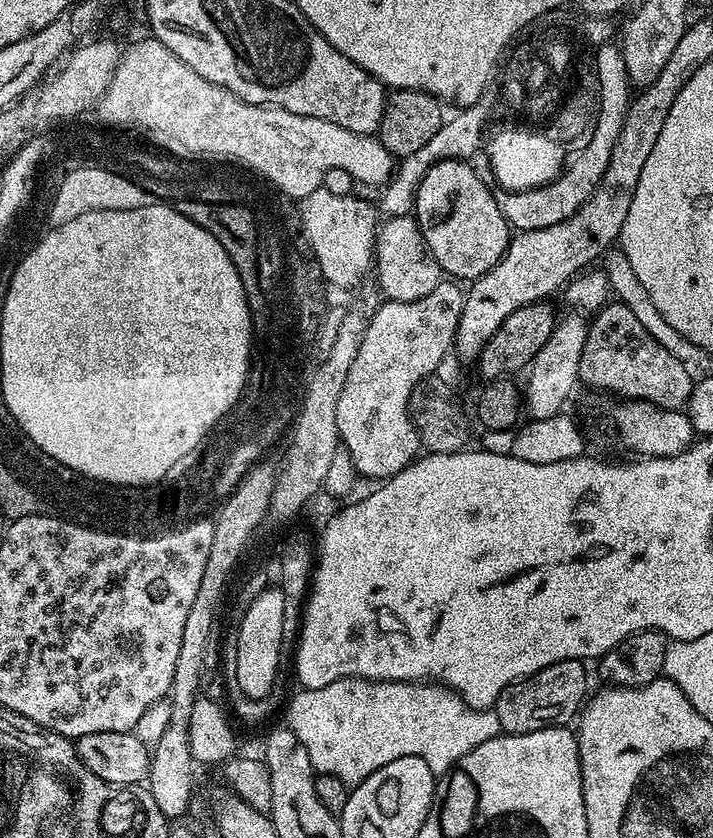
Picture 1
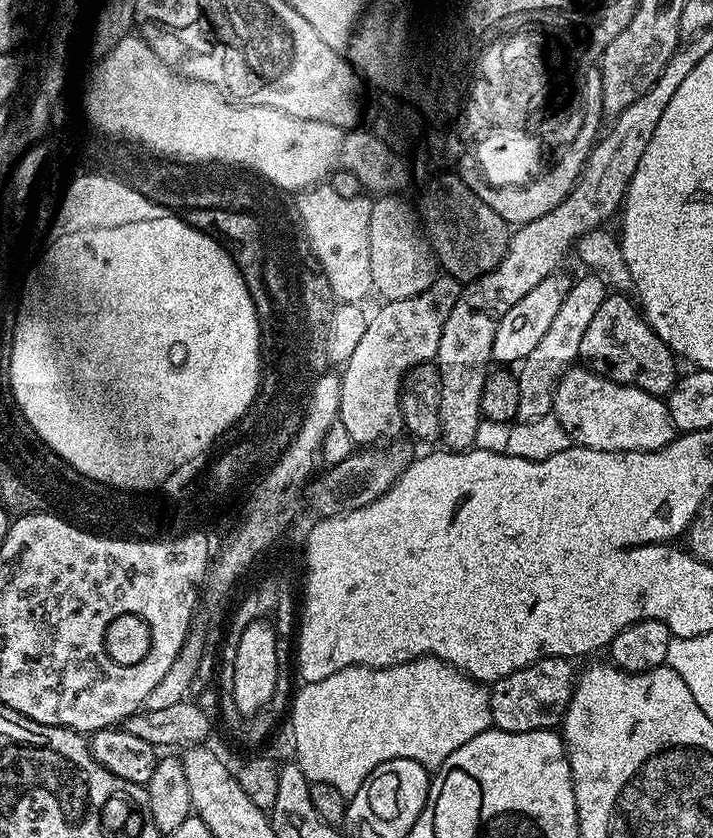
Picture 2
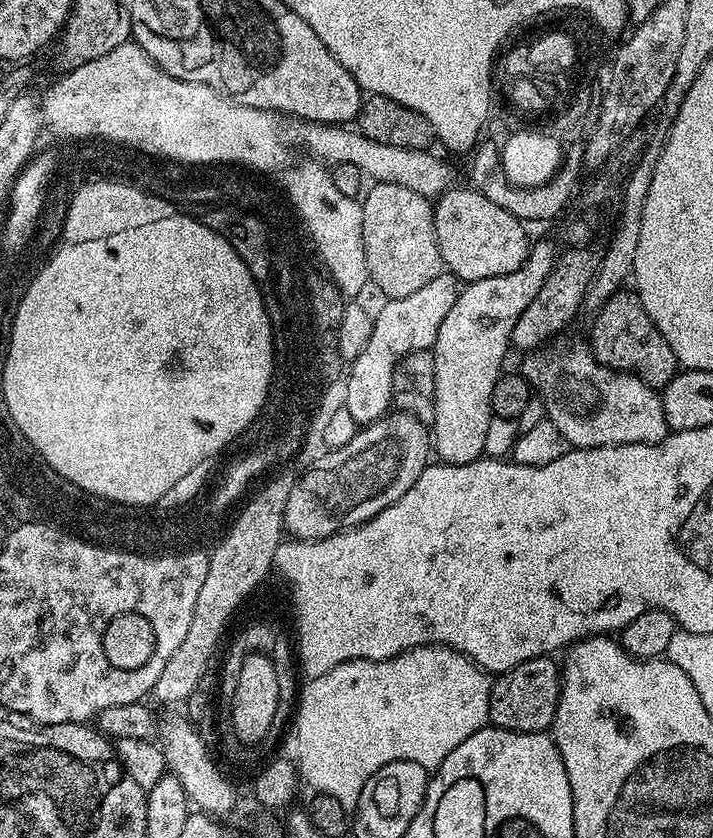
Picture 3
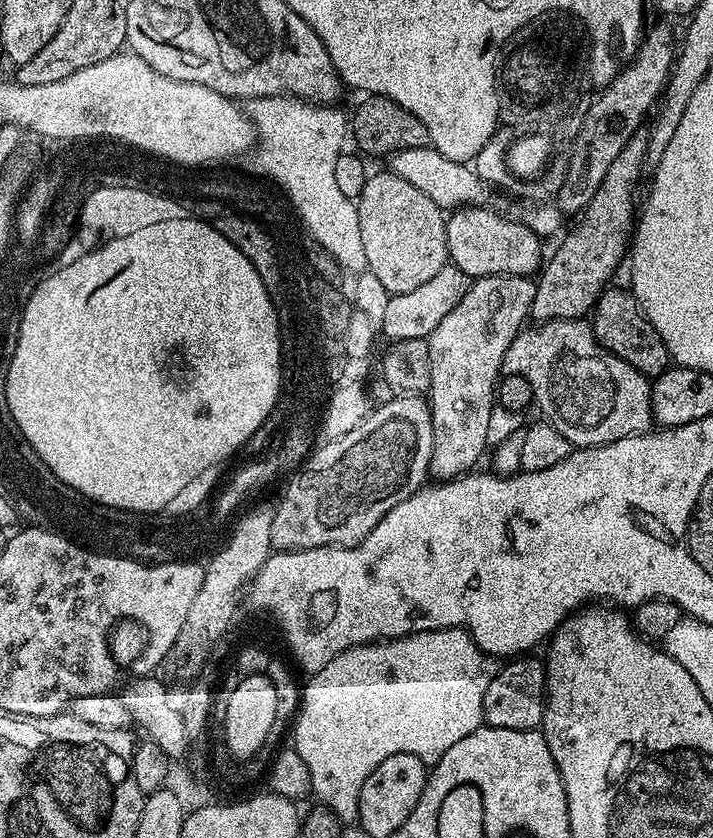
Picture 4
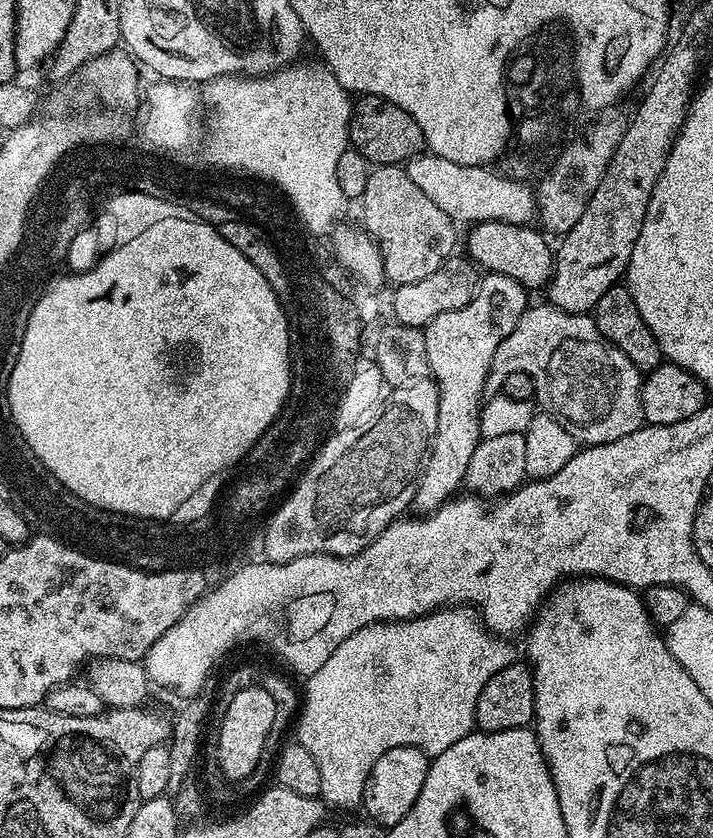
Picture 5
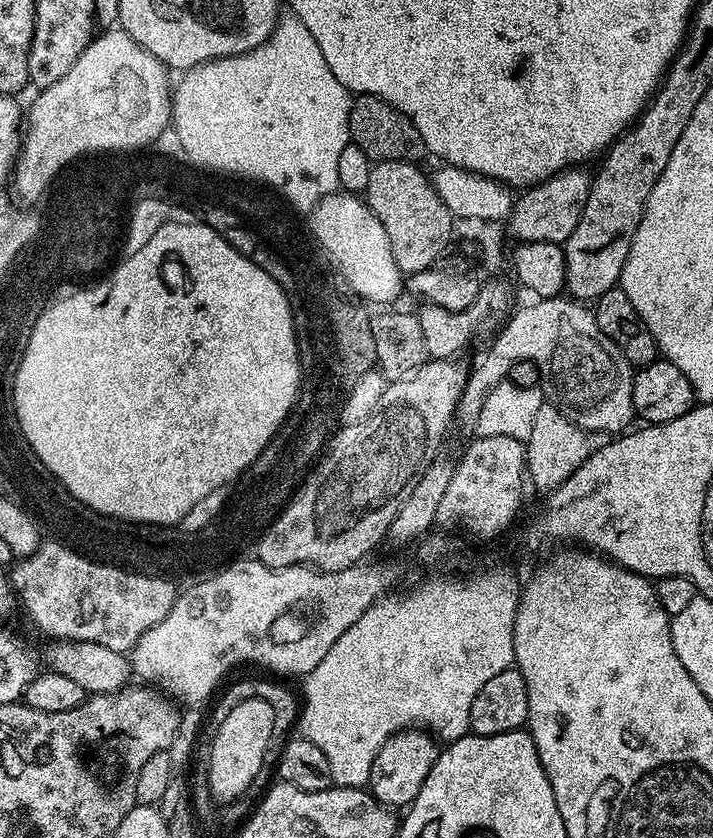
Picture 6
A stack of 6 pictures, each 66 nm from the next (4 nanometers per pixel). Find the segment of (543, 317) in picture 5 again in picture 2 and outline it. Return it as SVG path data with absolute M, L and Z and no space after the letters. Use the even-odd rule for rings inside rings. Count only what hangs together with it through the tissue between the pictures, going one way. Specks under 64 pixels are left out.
M573 366L555 391L554 415L579 447L607 452L653 452L675 440L678 429L661 397L629 384L615 384L587 366Z

